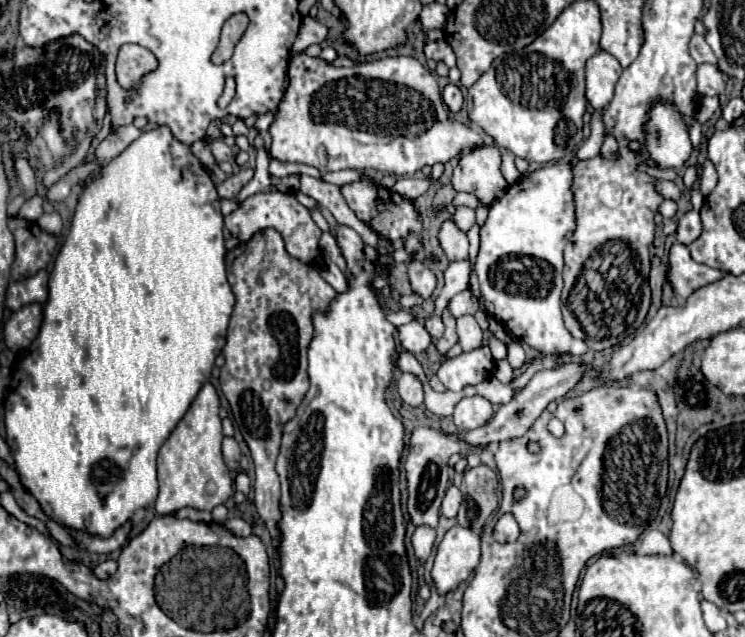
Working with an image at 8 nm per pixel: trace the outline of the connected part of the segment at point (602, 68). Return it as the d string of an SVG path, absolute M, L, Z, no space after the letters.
M597 52L587 60L587 100L593 108L605 108L613 98L621 64L609 52Z

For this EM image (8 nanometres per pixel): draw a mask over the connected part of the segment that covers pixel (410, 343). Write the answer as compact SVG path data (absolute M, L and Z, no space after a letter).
M409 322L405 326L399 326L399 340L401 340L403 348L411 354L425 352L429 348L429 344L433 342L431 334L419 322Z

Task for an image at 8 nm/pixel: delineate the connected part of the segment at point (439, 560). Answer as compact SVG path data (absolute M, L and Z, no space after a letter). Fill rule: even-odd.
M453 526L437 546L435 564L431 570L439 594L447 594L481 562L481 532L473 528Z

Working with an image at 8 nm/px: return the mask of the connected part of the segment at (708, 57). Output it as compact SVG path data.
M693 34L691 42L689 42L689 52L697 64L703 64L703 62L715 64L715 54L709 48L709 44L705 42L705 36L701 36L701 34Z

